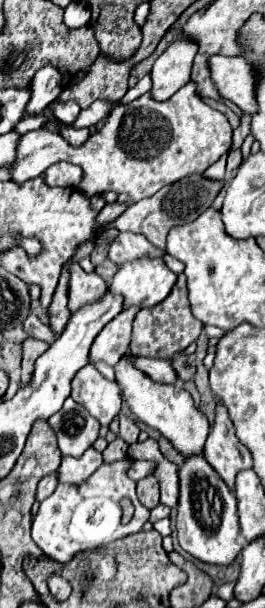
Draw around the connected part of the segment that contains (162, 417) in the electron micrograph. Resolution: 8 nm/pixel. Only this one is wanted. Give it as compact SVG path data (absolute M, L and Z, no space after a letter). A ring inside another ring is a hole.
M127 352L121 358L121 364L115 364L113 370L115 370L115 382L119 384L121 394L127 402L127 406L131 408L131 412L135 414L135 418L145 422L147 426L159 430L183 456L201 454L205 438L209 434L209 422L193 406L191 394L181 386L171 386L171 384L161 384L161 382L149 380L149 376L145 376L145 372L135 368L133 360L135 360L135 356L131 352Z

